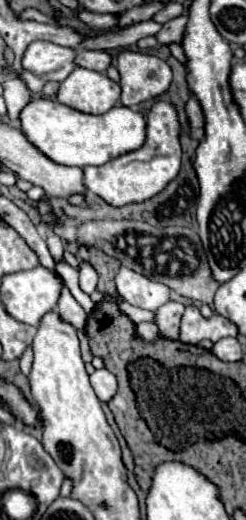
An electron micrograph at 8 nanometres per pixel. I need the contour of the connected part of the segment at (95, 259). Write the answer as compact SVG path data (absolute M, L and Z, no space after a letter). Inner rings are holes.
M81 248L79 254L77 254L77 258L81 262L89 262L95 268L95 272L99 274L99 284L97 284L99 292L117 294L113 278L115 278L115 274L117 274L117 270L119 270L121 264L115 258L103 254L103 252L95 250L95 248Z

